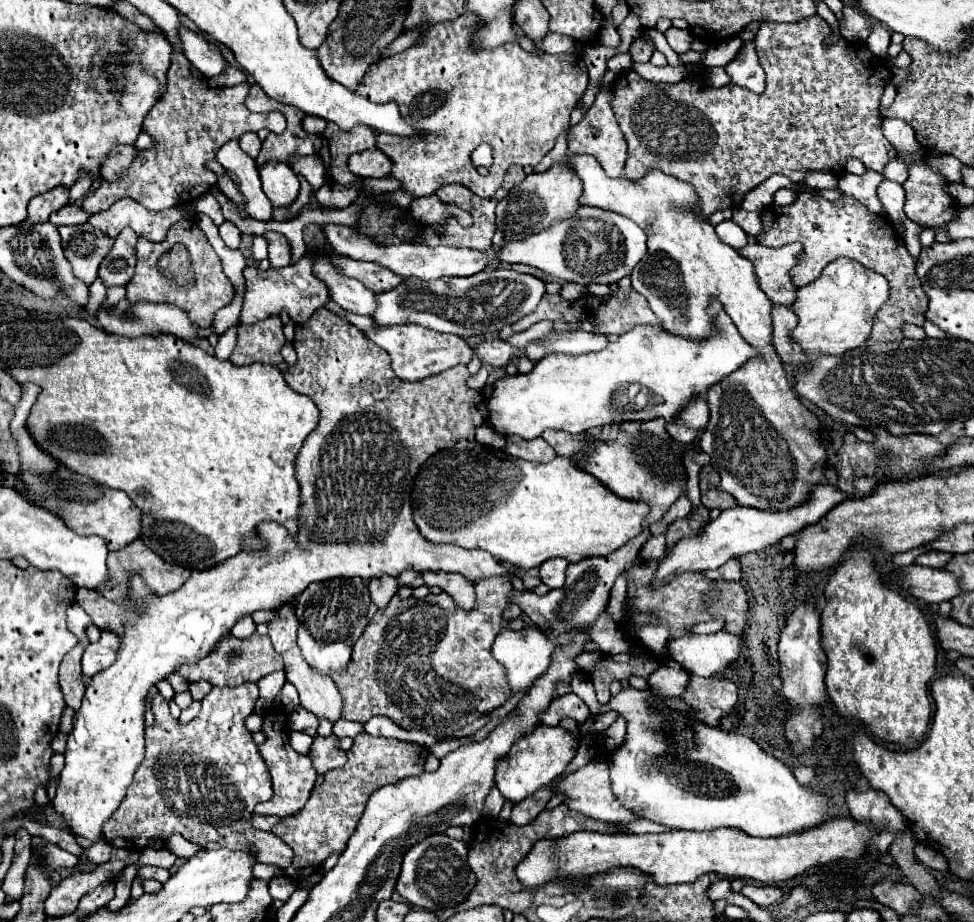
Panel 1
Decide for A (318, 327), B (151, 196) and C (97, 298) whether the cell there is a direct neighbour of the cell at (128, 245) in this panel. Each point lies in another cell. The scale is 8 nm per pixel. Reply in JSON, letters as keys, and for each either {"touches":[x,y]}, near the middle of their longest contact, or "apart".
{"A":"apart","B":"apart","C":{"touches":[102,282]}}

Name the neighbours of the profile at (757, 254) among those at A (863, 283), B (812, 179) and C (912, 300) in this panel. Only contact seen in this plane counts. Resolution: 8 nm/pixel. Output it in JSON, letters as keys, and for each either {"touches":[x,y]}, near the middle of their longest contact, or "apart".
{"A":{"touches":[796,297]},"B":"apart","C":{"touches":[795,263]}}

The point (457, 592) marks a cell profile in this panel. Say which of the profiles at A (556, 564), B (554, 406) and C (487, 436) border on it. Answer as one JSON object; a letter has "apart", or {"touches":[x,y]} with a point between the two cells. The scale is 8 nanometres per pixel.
{"A":"apart","B":"apart","C":"apart"}

